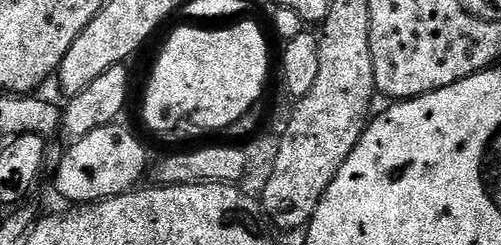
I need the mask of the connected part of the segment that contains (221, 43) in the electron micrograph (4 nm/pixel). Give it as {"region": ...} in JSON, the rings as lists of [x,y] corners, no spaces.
{"region":[[[236,21],[219,29],[209,29],[204,25],[184,25],[168,39],[168,44],[160,51],[152,76],[148,79],[148,92],[144,95],[144,123],[152,131],[172,131],[183,123],[189,123],[200,131],[223,132],[246,109],[261,102],[264,82],[268,79],[268,43],[264,31],[256,23]]]}

